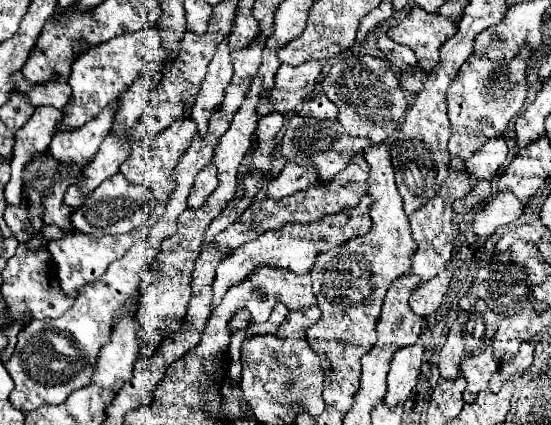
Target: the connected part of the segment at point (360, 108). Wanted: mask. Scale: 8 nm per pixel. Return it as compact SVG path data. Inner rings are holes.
M339 55L327 71L321 89L339 107L339 123L343 129L351 137L367 137L373 143L391 139L409 107L393 67L371 55Z

